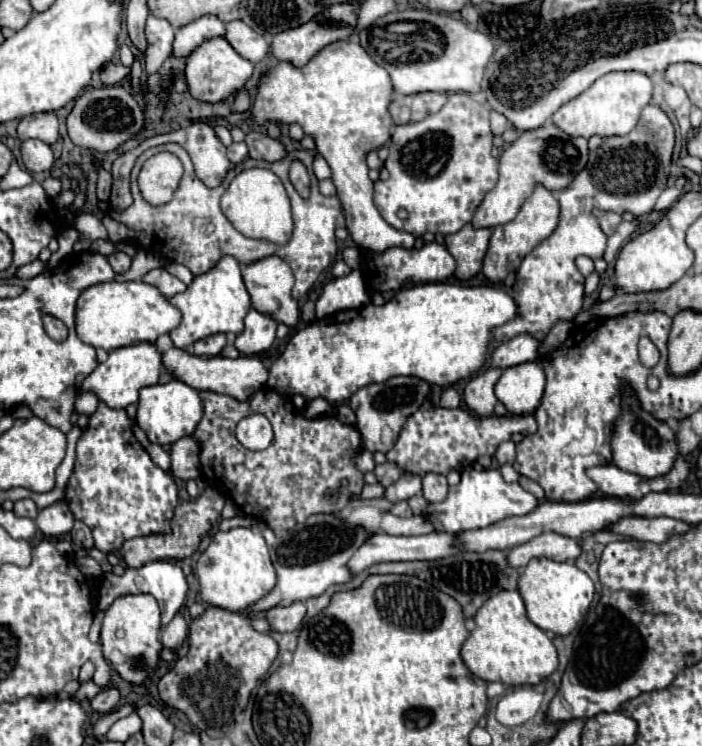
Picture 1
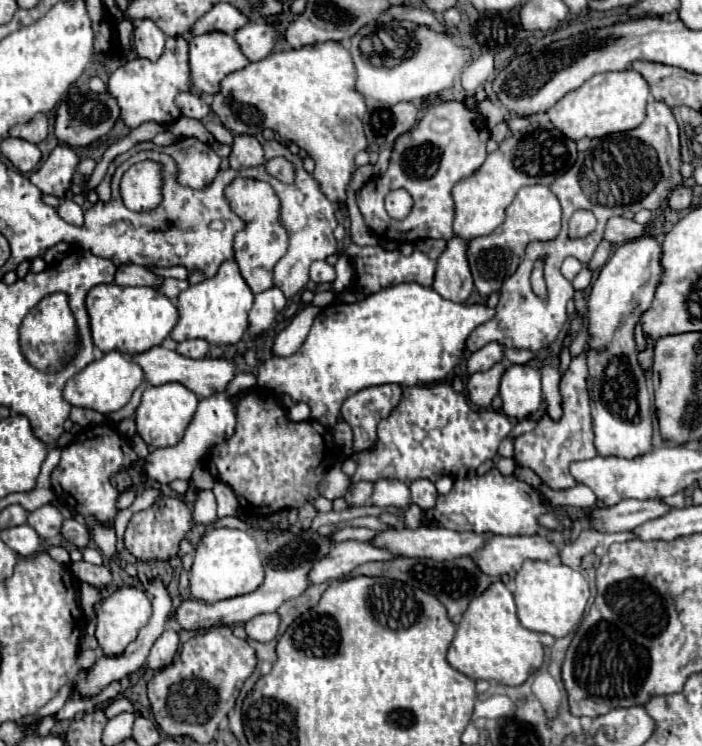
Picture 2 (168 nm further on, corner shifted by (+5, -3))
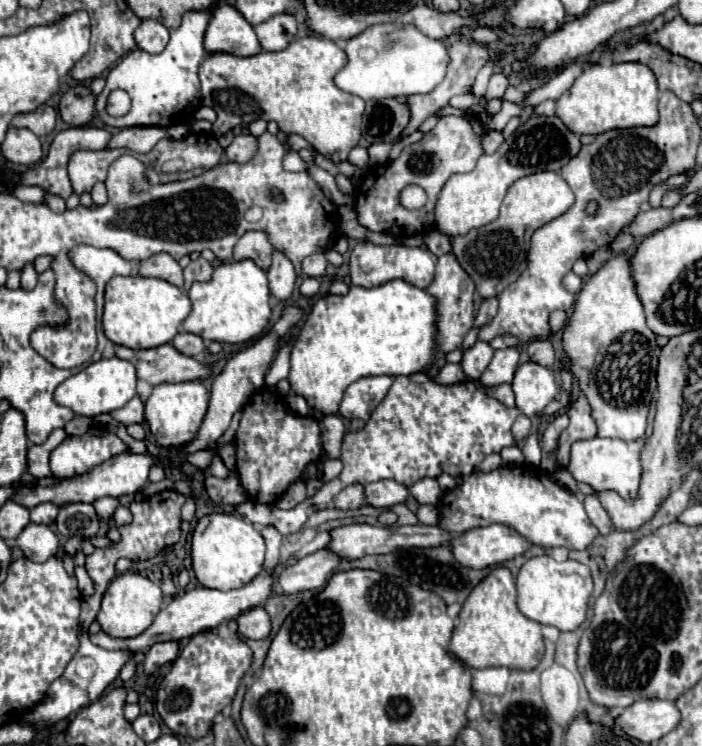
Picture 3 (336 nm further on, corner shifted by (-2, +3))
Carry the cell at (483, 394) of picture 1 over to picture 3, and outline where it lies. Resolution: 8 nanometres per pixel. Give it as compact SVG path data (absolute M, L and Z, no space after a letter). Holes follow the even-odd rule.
M512 347L498 349L478 381L482 387L498 387L502 383L512 383L516 367L518 367L518 349Z

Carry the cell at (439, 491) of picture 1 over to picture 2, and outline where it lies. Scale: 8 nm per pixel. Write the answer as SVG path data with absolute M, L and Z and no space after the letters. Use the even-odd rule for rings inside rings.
M417 479L409 485L409 489L411 489L411 501L415 505L419 505L423 511L427 511L435 505L437 489L429 479Z

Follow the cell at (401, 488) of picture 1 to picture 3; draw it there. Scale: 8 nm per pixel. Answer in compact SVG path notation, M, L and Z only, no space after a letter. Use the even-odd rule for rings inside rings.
M388 479L364 485L364 493L366 493L366 503L380 509L388 509L408 499L408 489L398 481L388 481Z

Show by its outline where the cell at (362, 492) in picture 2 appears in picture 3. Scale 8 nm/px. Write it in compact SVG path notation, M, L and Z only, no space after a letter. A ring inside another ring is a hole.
M350 485L334 497L334 507L336 509L358 509L364 505L364 501L366 501L364 487L362 485Z

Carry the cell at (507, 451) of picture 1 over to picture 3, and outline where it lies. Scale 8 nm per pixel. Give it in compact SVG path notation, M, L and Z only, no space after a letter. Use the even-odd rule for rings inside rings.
M520 415L516 423L512 425L512 435L516 437L516 443L522 443L530 433L530 419L526 415Z

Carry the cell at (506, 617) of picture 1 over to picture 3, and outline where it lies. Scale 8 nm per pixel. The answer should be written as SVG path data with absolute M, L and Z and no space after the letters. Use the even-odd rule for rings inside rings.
M506 567L492 569L464 601L452 633L450 651L472 669L506 667L528 671L540 663L544 657L542 625L524 617L516 607L516 581Z

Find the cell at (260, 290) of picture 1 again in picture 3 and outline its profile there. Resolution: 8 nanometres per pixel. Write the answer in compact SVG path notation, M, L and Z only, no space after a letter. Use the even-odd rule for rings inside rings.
M264 231L244 233L234 247L234 257L248 257L264 271L268 271L272 265L272 253L274 253L274 247L270 243L268 233Z

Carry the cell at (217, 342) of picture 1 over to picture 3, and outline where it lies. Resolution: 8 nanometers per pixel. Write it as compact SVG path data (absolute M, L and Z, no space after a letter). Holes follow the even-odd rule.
M178 333L178 335L172 339L172 345L174 345L180 353L190 355L190 357L196 357L196 355L200 355L200 353L206 351L202 337L198 337L198 335L194 335L194 333Z

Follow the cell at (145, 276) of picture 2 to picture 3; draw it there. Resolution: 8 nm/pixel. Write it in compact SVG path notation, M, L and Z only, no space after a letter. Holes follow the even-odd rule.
M158 253L158 255L152 255L150 259L140 261L140 271L138 273L142 277L164 279L164 281L176 285L176 287L182 287L182 283L184 283L184 279L182 279L182 267L168 253Z

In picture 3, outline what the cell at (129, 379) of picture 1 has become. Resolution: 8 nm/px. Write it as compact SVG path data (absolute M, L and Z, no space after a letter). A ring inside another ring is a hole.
M120 357L112 359L100 359L96 363L90 363L80 373L68 377L54 393L54 399L58 405L70 407L76 415L94 417L100 413L110 413L114 409L124 407L134 395L136 395L136 367L130 361L124 361Z

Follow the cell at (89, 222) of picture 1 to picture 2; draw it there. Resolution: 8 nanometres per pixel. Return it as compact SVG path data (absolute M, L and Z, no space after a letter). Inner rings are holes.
M71 191L61 199L61 203L59 203L59 207L57 207L57 213L59 213L59 217L63 219L63 221L67 221L67 223L71 223L71 225L81 225L83 223L83 211L81 211L81 207L71 199L73 195L71 195Z

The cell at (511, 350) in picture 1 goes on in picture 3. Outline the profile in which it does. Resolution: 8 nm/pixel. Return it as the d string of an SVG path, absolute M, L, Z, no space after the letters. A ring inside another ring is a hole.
M478 341L472 349L464 351L462 369L470 379L478 379L484 373L484 369L488 367L488 363L492 361L492 357L494 357L492 345L484 343L484 341Z

